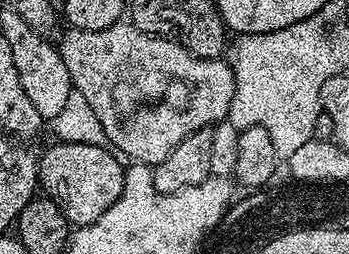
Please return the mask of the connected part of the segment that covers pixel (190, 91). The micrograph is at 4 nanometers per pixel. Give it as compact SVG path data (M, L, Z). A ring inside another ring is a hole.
M120 22L117 23L116 26L113 26L112 29L109 30L109 38L105 36L105 38L95 38L95 36L85 36L85 38L75 38L73 42L73 51L71 51L70 54L67 56L67 72L71 76L71 80L73 81L73 89L76 91L76 93L82 98L84 98L87 102L87 104L90 105L90 110L95 114L95 116L98 117L99 123L102 124L103 132L106 133L106 140L110 147L112 147L113 150L120 150L122 152L127 152L127 155L132 158L132 161L134 163L140 164L142 166L148 166L151 167L153 165L159 165L161 161L163 161L172 151L176 148L179 143L184 141L185 138L188 138L190 134L194 134L197 131L204 131L206 127L209 125L208 122L213 122L212 124L220 123L221 121L224 121L228 117L228 113L230 110L230 104L232 104L232 98L234 94L234 74L232 72L232 68L230 67L229 63L226 61L224 57L220 58L198 58L197 55L189 53L189 49L187 49L185 46L181 45L180 42L168 37L168 36L154 36L151 34L145 34L142 30L138 30L136 26L134 26L132 23L129 22ZM83 58L95 58L95 64L93 64L93 72L83 72L87 66L83 66L83 64L79 64L79 60L83 60Z

